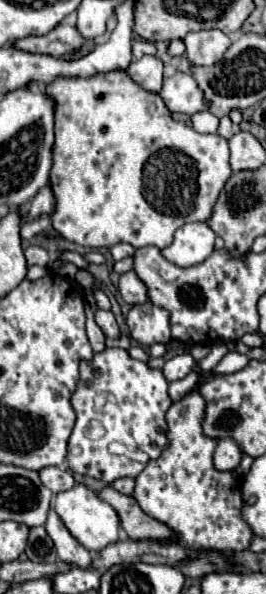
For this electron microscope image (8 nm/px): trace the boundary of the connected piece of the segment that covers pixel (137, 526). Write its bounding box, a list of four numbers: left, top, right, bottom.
[97,485,175,539]

